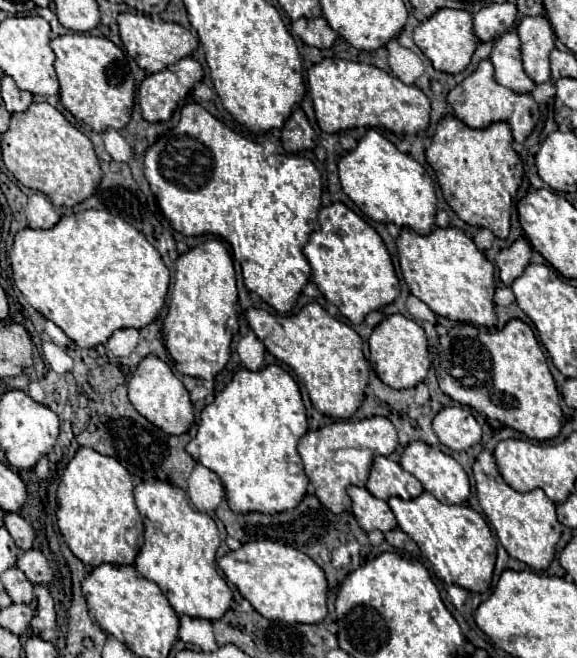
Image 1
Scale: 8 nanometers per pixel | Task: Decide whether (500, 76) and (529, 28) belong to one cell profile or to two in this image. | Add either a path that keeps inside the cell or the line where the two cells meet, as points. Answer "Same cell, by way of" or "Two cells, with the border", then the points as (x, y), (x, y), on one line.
Two cells, with the border (516, 30), (520, 38), (520, 51), (525, 72), (536, 85)

